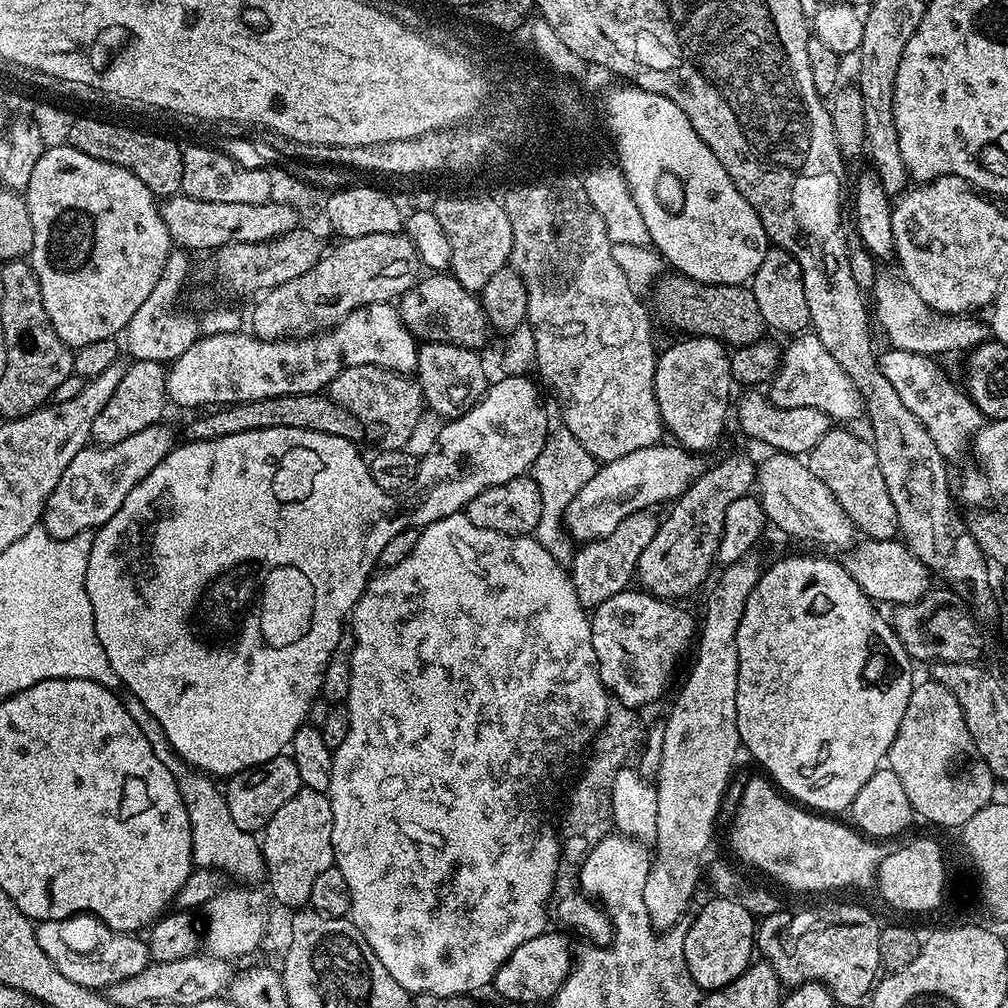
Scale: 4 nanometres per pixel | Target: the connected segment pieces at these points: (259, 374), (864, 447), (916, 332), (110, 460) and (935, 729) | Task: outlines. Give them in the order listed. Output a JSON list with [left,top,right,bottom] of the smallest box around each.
[[167,302,418,408],[806,426,898,540],[870,272,991,356],[42,422,176,540],[886,678,996,829]]

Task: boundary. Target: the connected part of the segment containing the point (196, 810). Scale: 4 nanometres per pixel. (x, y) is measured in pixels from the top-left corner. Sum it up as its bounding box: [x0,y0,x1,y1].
[134,712,266,886]

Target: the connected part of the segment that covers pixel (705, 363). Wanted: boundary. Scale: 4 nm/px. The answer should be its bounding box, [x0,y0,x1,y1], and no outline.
[654,336,734,452]

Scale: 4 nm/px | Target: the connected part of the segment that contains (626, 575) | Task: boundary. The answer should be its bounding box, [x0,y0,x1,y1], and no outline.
[570,508,660,610]

